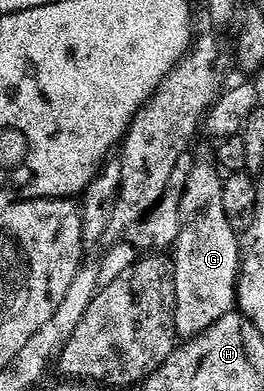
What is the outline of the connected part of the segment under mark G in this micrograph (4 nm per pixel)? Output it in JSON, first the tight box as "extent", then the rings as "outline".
{"extent":[172,162,240,340],"outline":[[[195,162],[188,173],[178,206],[178,236],[172,248],[174,260],[174,334],[183,340],[199,335],[212,321],[235,310],[234,287],[238,283],[240,235],[224,213],[222,180],[213,162]]]}

